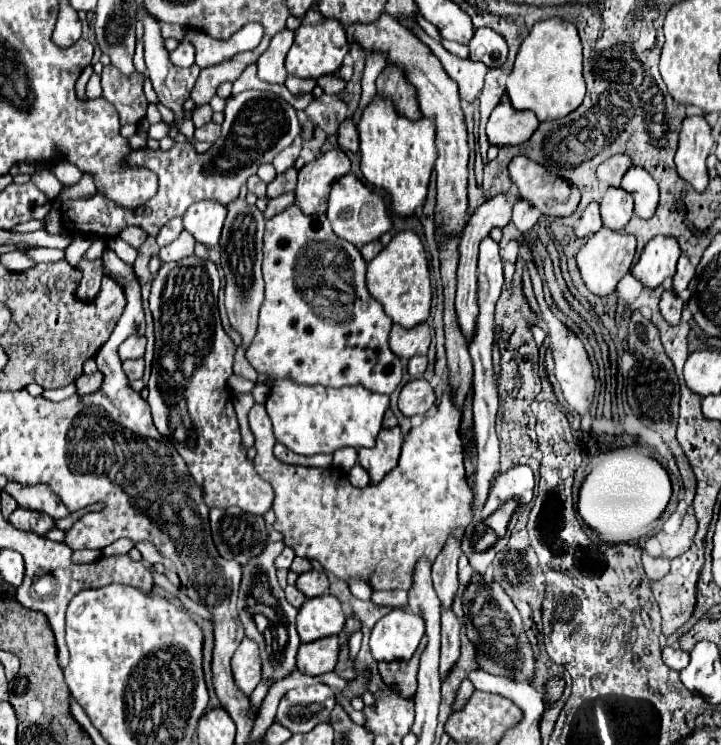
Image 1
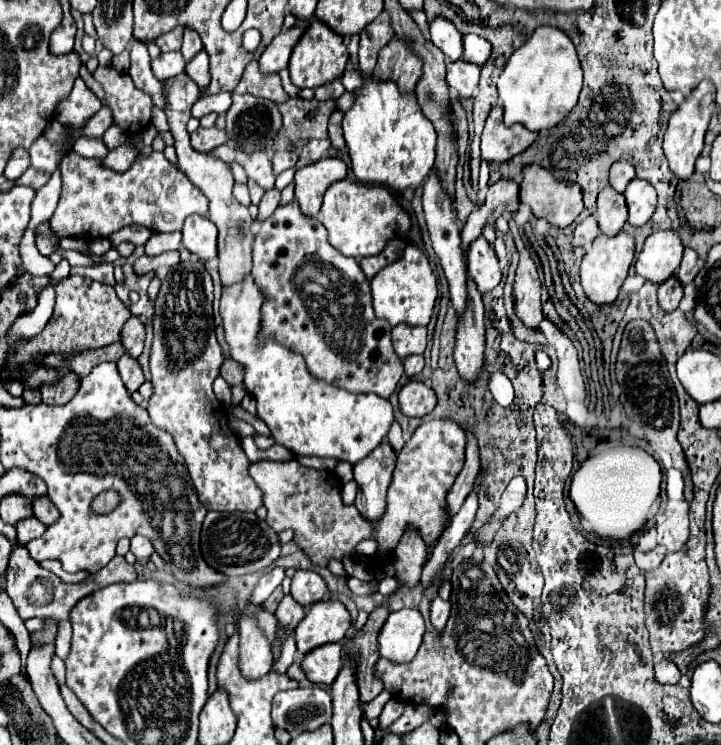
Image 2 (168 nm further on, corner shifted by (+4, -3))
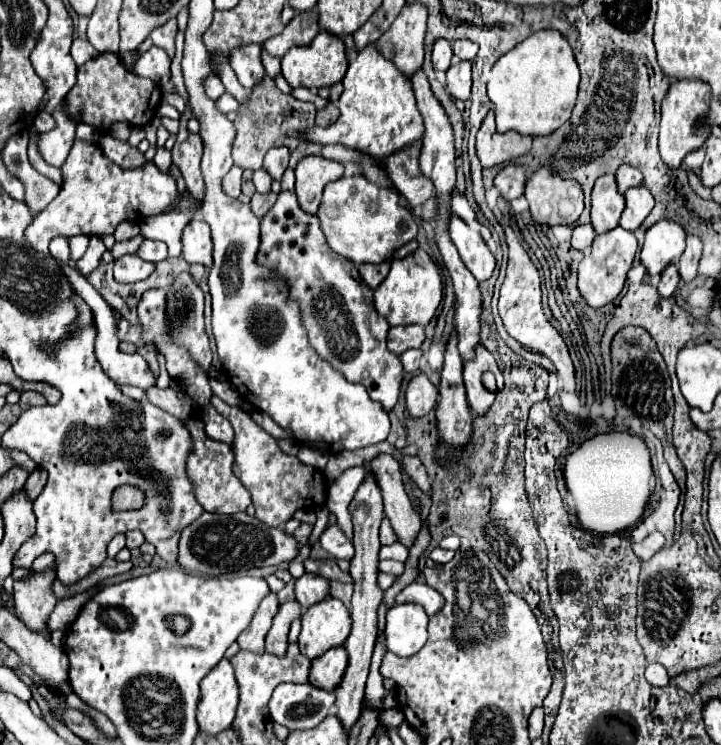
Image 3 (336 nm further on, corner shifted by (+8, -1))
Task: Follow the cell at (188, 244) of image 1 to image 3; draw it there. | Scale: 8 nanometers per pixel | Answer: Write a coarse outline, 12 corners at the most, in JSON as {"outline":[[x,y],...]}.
{"outline":[[137,255],[115,259],[117,283],[137,283],[153,273],[155,265]]}

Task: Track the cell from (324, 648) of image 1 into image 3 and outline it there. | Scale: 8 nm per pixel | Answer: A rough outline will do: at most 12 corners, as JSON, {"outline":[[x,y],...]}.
{"outline":[[343,647],[311,663],[309,683],[333,691],[349,657]]}

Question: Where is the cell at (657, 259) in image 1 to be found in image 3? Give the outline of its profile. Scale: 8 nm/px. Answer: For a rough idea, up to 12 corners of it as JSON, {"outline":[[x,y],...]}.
{"outline":[[663,219],[647,231],[641,263],[657,277],[683,253],[683,227]]}

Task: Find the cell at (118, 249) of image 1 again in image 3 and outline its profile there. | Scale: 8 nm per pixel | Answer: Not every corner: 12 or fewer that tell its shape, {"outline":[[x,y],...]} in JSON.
{"outline":[[123,221],[115,231],[117,241],[139,235],[139,225]]}

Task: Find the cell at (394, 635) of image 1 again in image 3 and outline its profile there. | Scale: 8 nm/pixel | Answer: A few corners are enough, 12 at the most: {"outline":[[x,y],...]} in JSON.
{"outline":[[421,605],[387,611],[387,649],[411,657],[427,641]]}

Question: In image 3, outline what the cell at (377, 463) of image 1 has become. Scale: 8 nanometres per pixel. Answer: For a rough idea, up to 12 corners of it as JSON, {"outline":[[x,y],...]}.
{"outline":[[371,473],[353,515],[353,627],[335,713],[351,729],[361,713],[377,639],[383,501]]}

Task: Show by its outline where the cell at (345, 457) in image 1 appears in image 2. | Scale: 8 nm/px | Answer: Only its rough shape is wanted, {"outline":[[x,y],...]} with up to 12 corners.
{"outline":[[339,461],[335,473],[343,483],[353,479],[353,465]]}

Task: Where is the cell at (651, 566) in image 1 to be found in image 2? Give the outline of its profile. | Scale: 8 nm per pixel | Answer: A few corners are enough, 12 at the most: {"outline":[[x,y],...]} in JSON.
{"outline":[[665,549],[649,553],[635,551],[635,563],[643,573],[657,569],[665,559]]}

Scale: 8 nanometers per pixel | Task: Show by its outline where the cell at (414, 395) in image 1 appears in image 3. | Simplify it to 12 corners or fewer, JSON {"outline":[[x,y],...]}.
{"outline":[[427,375],[407,385],[407,411],[423,417],[437,405],[437,387]]}

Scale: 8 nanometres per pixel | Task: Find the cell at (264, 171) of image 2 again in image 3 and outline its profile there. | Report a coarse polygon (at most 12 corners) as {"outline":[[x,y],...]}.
{"outline":[[265,169],[253,173],[253,183],[259,193],[271,191],[273,179]]}

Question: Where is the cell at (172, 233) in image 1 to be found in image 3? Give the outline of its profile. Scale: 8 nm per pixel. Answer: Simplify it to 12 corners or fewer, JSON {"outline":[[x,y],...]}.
{"outline":[[145,239],[137,255],[159,263],[167,257],[163,241]]}

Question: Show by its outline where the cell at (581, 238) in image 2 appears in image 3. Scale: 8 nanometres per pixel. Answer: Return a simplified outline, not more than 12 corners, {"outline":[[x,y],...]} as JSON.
{"outline":[[577,225],[571,245],[579,251],[591,247],[593,225]]}

